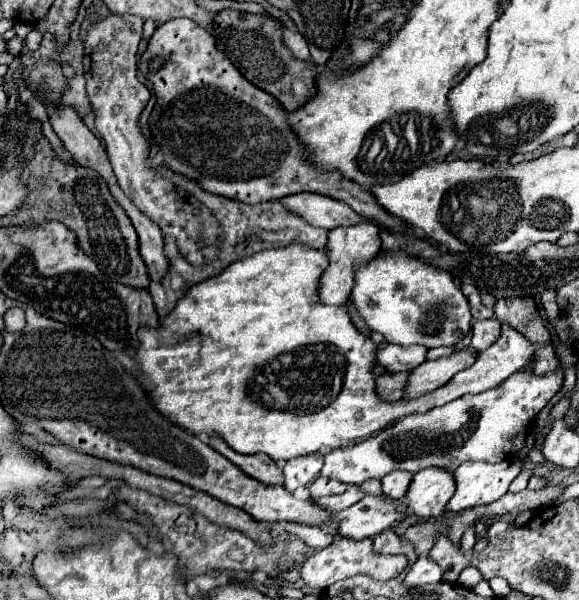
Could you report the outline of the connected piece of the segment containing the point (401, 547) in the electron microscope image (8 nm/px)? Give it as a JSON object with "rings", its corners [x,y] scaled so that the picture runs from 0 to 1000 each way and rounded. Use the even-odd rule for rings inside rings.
{"rings":[[[670,882],[667,888],[656,888],[646,898],[646,915],[649,922],[698,922],[705,930],[705,948],[718,937],[720,923],[715,917],[715,908],[708,908],[705,902],[698,902],[684,885]]]}

